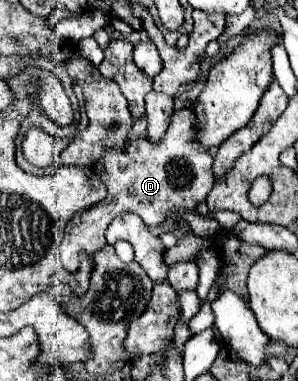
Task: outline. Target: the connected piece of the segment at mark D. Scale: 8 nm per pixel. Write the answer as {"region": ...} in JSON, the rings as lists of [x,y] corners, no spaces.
{"region":[[[192,110],[174,112],[168,130],[162,140],[152,142],[148,136],[128,138],[122,148],[106,146],[102,158],[92,166],[98,178],[106,184],[106,198],[92,208],[76,214],[64,230],[64,238],[58,245],[58,258],[63,268],[74,273],[80,266],[78,254],[86,252],[92,256],[102,250],[106,244],[104,232],[110,222],[124,212],[138,214],[146,226],[160,226],[164,214],[174,212],[192,212],[200,200],[206,200],[208,190],[214,186],[212,156],[196,144],[196,116]]]}

